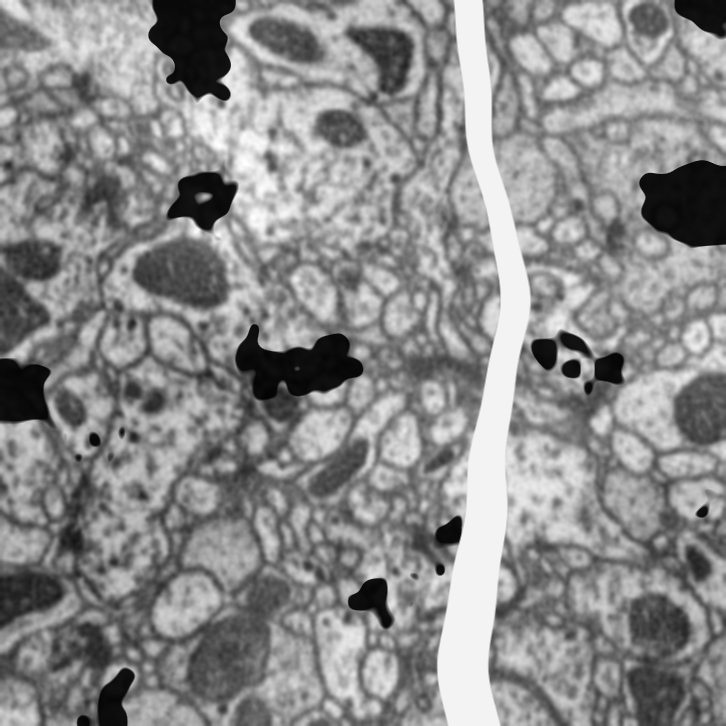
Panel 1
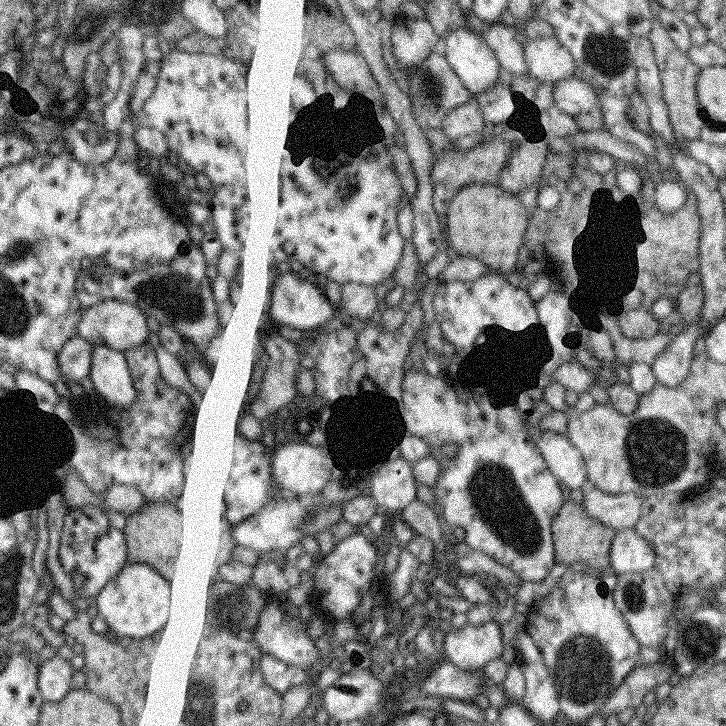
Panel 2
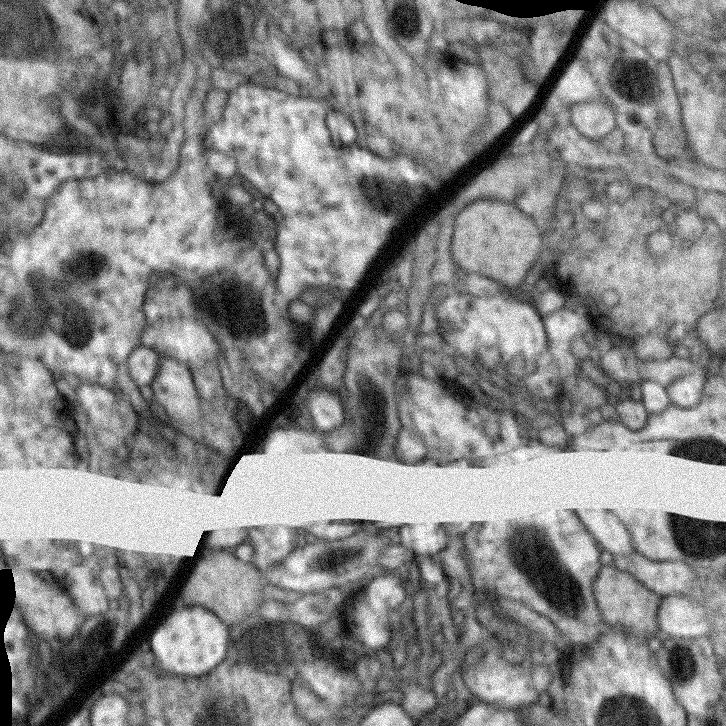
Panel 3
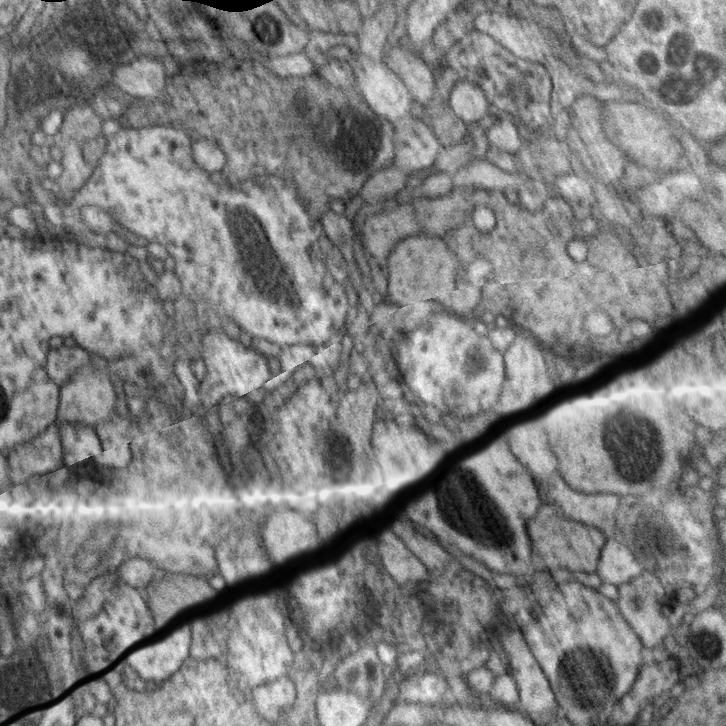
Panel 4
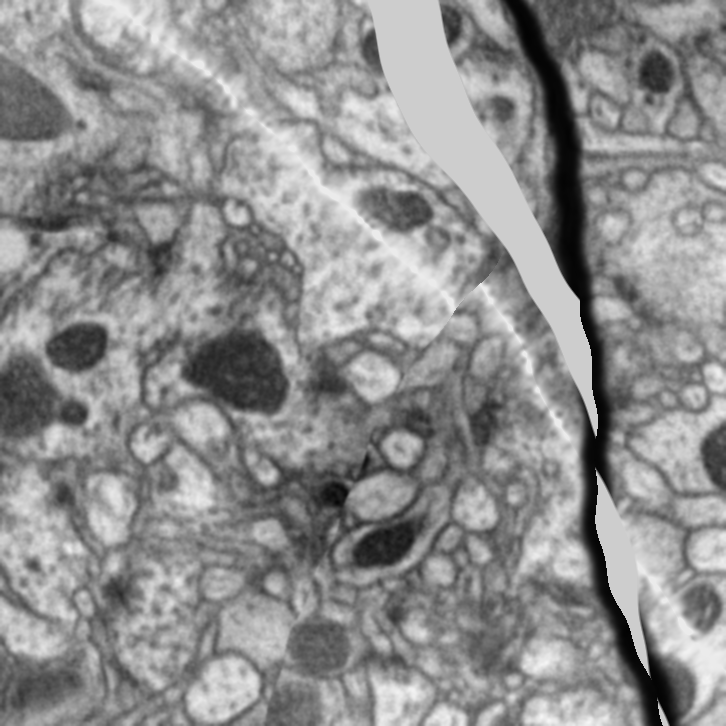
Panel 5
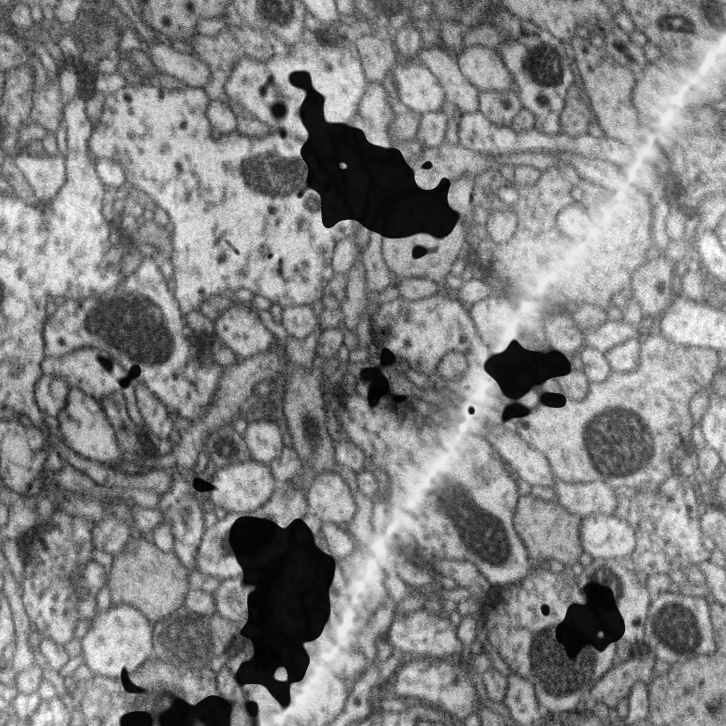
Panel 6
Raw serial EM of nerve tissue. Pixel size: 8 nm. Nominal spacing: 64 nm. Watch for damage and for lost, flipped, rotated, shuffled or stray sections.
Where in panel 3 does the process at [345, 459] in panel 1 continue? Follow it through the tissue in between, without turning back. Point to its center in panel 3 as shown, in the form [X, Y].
[312, 569]

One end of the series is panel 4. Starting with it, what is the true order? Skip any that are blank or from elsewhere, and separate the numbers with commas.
4, 2, 3, 6, 5, 1

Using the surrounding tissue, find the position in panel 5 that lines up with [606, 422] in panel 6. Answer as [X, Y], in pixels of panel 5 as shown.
[725, 433]

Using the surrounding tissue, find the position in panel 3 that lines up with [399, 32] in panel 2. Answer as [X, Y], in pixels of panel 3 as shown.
[448, 74]

